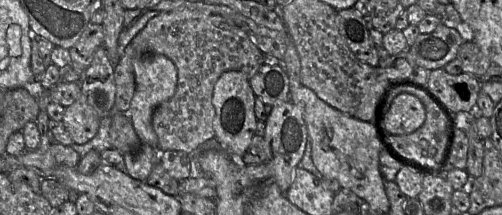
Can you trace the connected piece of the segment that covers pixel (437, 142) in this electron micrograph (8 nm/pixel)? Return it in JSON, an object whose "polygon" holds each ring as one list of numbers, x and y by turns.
{"polygon":[[415,88,426,110,423,125,410,134,392,135,392,146,404,157,425,167,441,167,448,150,451,122,438,104,423,91]]}

